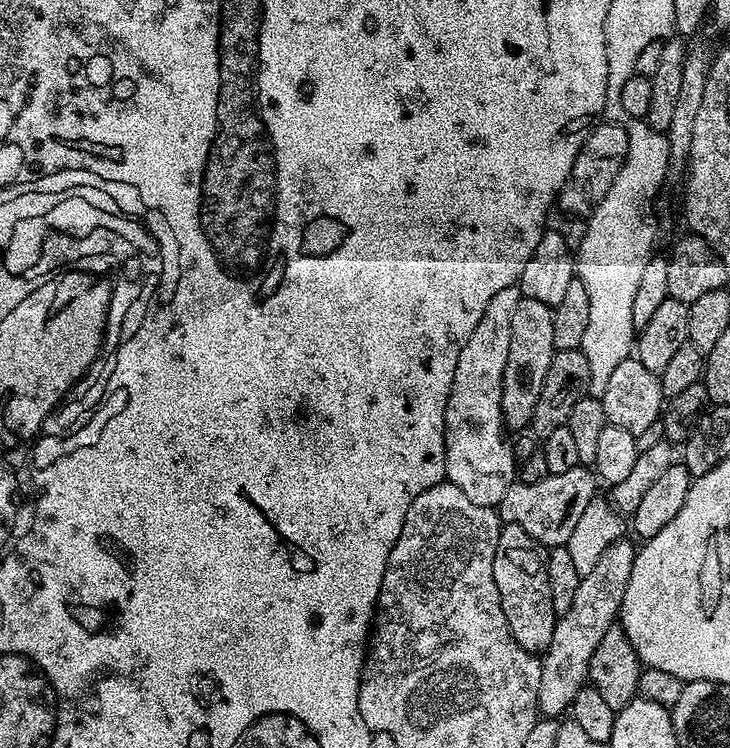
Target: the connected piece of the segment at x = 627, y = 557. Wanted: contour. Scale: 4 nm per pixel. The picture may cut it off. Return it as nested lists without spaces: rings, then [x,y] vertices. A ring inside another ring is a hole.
[[[628,538],[618,539],[604,551],[602,558],[598,560],[598,566],[594,566],[590,574],[581,576],[578,591],[574,594],[574,606],[570,606],[566,614],[558,617],[554,626],[554,638],[550,638],[550,646],[542,653],[538,709],[541,717],[563,717],[572,707],[574,694],[586,687],[590,657],[598,642],[602,642],[606,630],[617,623],[637,551],[637,545],[632,545]]]

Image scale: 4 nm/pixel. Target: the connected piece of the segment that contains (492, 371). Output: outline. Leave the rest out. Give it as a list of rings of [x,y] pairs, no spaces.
[[[519,287],[498,290],[494,298],[490,298],[490,306],[486,306],[486,314],[482,314],[482,322],[474,326],[474,334],[462,346],[462,354],[458,354],[458,366],[454,370],[454,382],[450,386],[450,398],[446,402],[444,415],[444,471],[447,483],[458,486],[474,506],[496,508],[502,502],[506,490],[518,480],[518,461],[512,452],[509,437],[504,437],[506,425],[504,415],[500,413],[502,406],[502,378],[506,374],[506,357],[510,354],[510,322],[514,318],[514,309],[518,306],[521,295]]]

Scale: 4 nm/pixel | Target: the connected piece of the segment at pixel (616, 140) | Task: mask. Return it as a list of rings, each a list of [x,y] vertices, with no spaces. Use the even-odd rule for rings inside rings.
[[[597,123],[585,135],[583,146],[574,158],[574,166],[570,166],[570,174],[560,187],[558,208],[561,208],[561,213],[581,218],[591,216],[602,198],[606,198],[606,190],[610,190],[614,178],[618,178],[618,170],[622,170],[622,162],[628,149],[628,132],[619,123],[607,123]]]

